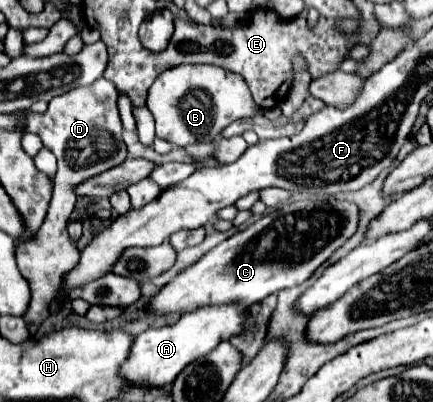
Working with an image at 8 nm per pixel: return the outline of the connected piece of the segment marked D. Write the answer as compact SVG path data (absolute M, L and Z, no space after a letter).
M99 79L87 87L77 87L51 99L45 113L27 111L27 131L37 133L43 145L57 157L57 175L53 177L53 197L39 233L17 247L17 267L29 281L31 301L23 315L27 323L41 325L51 313L49 307L63 289L65 275L79 263L79 249L67 235L67 221L75 209L75 187L99 173L105 173L127 159L127 147L121 139L121 119L117 111L117 87Z

